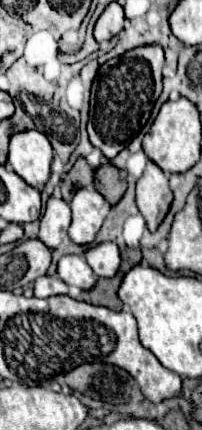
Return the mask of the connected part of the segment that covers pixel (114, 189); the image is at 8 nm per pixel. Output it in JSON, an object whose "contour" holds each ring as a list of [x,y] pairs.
{"contour":[[[104,164],[94,172],[94,188],[104,194],[110,204],[116,204],[126,192],[126,180],[120,176],[120,170],[114,164]]]}

